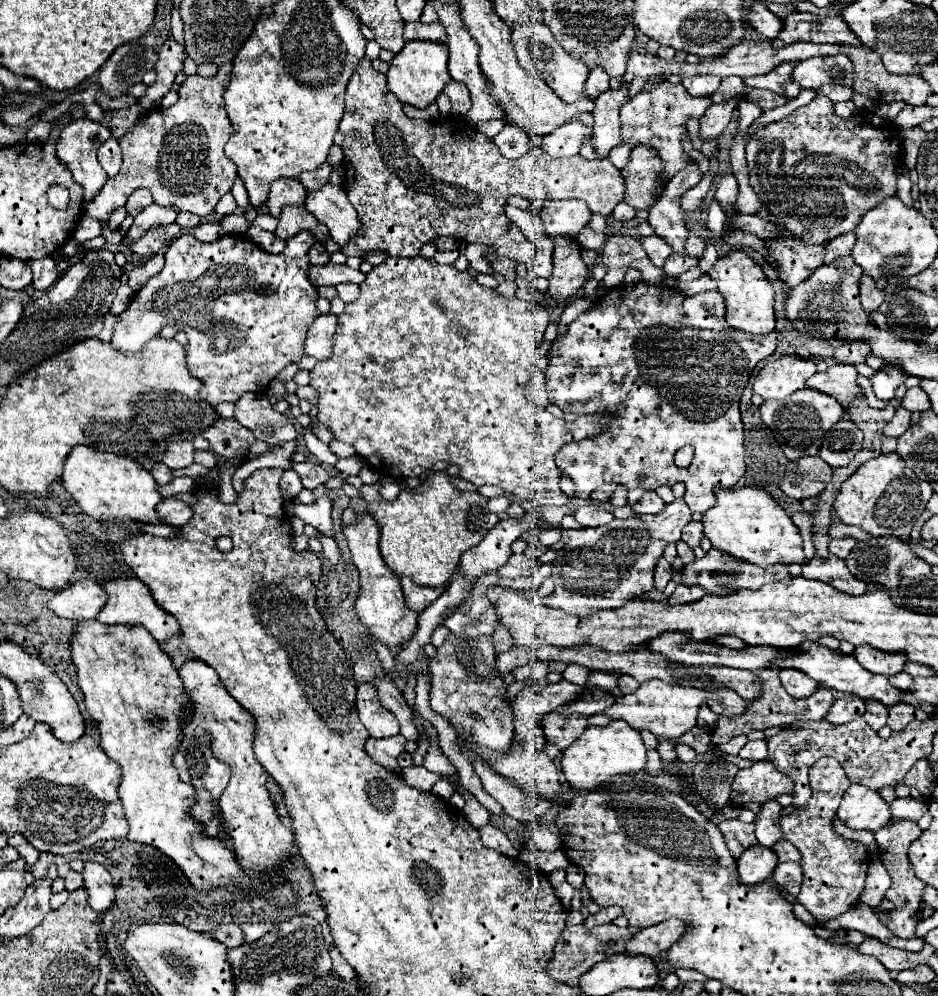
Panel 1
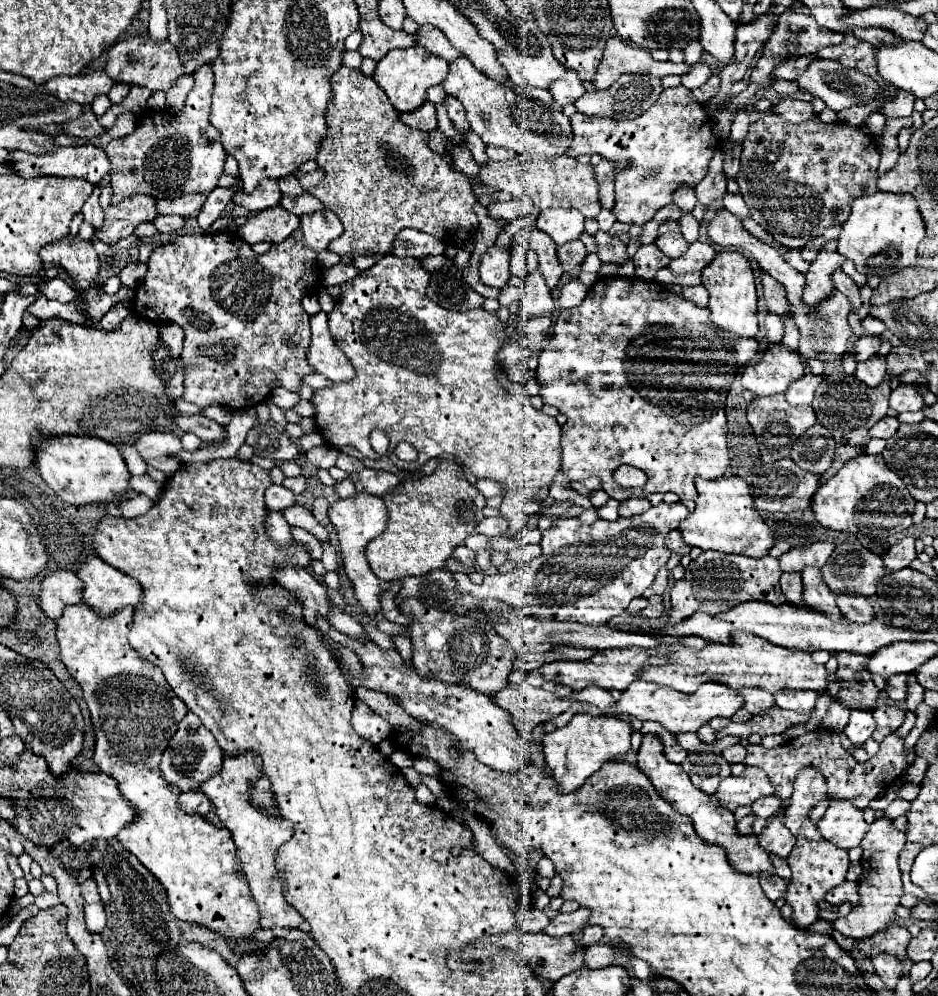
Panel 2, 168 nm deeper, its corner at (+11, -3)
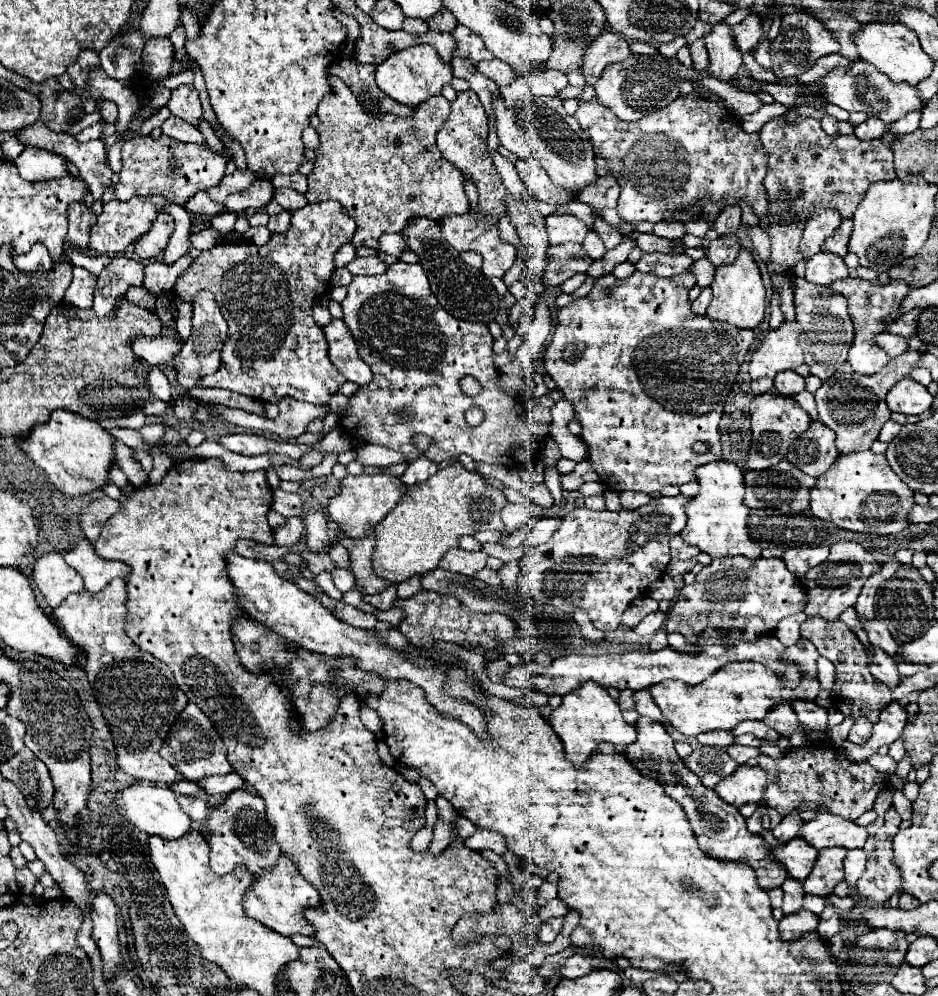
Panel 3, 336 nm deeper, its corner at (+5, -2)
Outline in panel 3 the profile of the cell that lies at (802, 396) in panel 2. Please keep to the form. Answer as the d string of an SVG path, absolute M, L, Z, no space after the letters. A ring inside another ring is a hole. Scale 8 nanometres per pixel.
M784 370L784 372L776 374L776 378L774 378L774 388L776 388L778 392L790 396L790 394L796 394L796 392L802 392L802 390L804 390L804 378L798 376L798 374L792 372L792 370L788 370L788 372Z

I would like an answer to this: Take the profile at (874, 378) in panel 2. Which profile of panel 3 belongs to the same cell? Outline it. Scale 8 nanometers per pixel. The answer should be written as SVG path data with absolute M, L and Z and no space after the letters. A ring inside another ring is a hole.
M844 278L840 282L832 282L830 290L836 294L842 294L848 300L848 314L854 322L854 340L852 340L852 346L848 350L848 364L852 366L852 370L856 374L872 376L872 374L880 372L890 358L884 354L884 350L880 350L876 346L876 334L886 332L888 324L894 322L902 300L910 292L910 286L906 282L900 282L900 280L890 280L888 284L880 284L878 280L868 282L868 280Z

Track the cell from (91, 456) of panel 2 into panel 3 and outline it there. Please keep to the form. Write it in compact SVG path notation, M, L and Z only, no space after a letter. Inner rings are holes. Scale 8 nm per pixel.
M54 410L46 424L36 424L26 438L18 438L16 444L36 462L44 462L44 468L54 472L54 478L64 482L52 482L60 492L68 496L88 494L102 488L108 482L108 468L114 456L112 436L98 422L74 414L70 410Z

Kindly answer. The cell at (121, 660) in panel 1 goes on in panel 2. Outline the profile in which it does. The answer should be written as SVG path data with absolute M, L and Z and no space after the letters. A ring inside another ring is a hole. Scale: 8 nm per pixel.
M86 603L70 605L64 609L62 617L56 621L56 639L60 645L60 659L70 671L70 675L80 683L84 691L84 701L90 709L92 725L94 725L94 763L98 769L118 781L118 789L122 797L130 803L136 811L132 823L122 827L118 833L118 841L136 855L144 865L156 875L156 879L166 887L168 901L172 913L182 921L194 921L214 931L224 933L238 941L236 955L244 955L250 951L262 951L264 945L242 945L242 939L250 937L258 929L258 907L250 899L248 883L240 873L236 863L236 845L228 829L218 829L208 823L202 815L186 815L178 807L180 791L166 783L164 775L160 773L160 757L166 749L168 741L172 739L174 731L178 729L180 719L188 713L186 705L176 697L176 693L166 683L162 671L140 657L128 643L126 635L130 631L134 611L126 607L118 615L112 617L98 617Z

